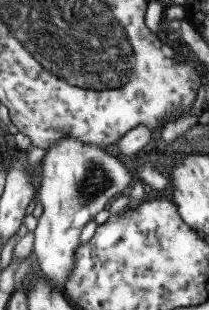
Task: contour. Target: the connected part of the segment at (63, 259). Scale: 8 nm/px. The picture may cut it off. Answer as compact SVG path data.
M63 137L58 143L51 145L41 162L41 174L39 174L38 190L35 194L37 202L43 206L43 213L38 218L37 227L34 230L33 256L38 262L37 268L42 275L57 289L65 288L65 280L69 278L75 258L77 258L77 248L80 245L80 234L83 227L94 220L95 215L101 210L105 210L107 204L116 196L120 196L122 191L129 190L132 183L136 181L136 172L129 171L125 162L119 158L114 151L107 152L108 148L103 148L93 143L84 143L75 137Z

